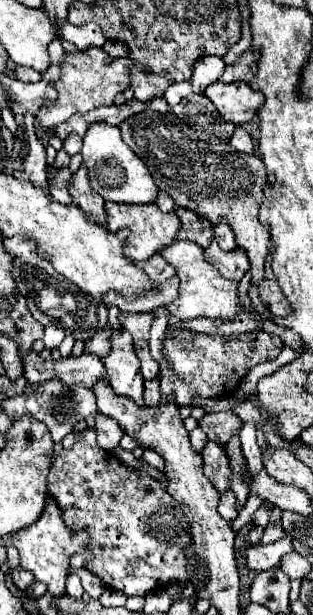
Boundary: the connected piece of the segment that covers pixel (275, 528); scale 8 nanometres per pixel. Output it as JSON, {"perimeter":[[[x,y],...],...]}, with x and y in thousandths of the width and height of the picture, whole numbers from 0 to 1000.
{"perimeter":[[[885,823],[866,829],[866,842],[859,842],[853,859],[847,859],[847,868],[840,868],[840,875],[815,886],[879,881],[879,878],[891,878],[891,875],[911,872],[911,865],[904,865],[904,859],[898,859],[898,836],[904,836],[904,829],[885,826]]]}

